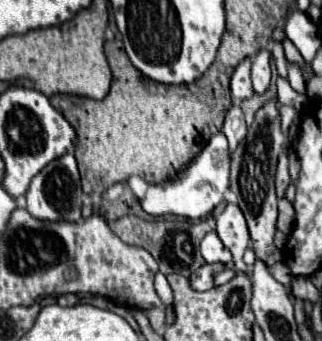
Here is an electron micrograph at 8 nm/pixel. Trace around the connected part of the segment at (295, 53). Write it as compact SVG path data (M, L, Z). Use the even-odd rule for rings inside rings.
M285 38L285 40L283 40L283 48L285 48L285 56L287 56L287 60L289 60L289 62L303 64L303 58L301 58L299 50L295 48L295 44L293 44L289 38Z

